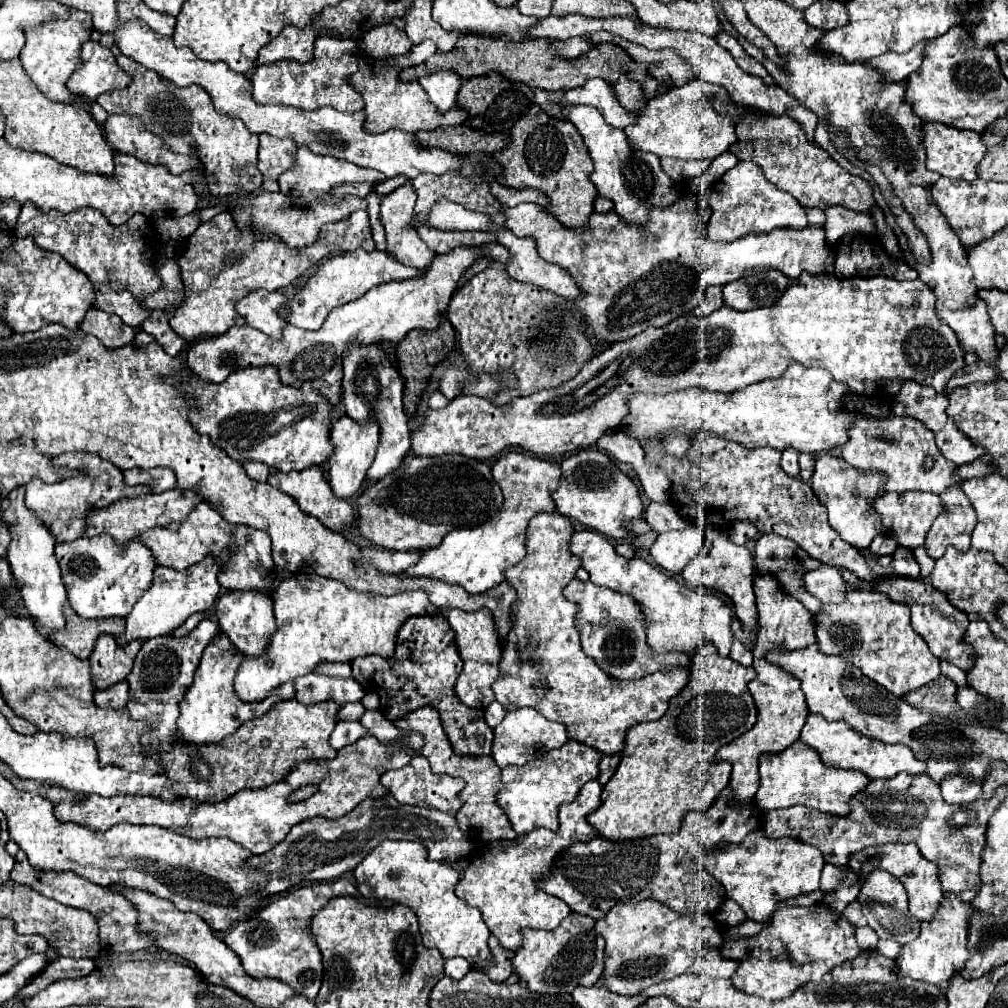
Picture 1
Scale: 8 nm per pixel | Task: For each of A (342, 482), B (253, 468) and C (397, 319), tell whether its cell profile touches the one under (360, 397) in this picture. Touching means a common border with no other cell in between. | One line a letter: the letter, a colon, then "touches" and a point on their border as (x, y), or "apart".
A: touches (378, 437)
B: apart
C: touches (342, 363)

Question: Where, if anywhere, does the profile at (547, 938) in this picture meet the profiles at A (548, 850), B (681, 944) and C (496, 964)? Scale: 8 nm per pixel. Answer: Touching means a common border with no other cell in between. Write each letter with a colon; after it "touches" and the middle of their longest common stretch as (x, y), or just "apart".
A: touches (540, 928)
B: touches (604, 949)
C: touches (511, 962)

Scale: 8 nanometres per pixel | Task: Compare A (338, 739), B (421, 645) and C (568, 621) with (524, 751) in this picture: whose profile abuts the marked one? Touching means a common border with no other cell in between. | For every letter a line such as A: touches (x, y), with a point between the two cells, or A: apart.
A: apart
B: touches (492, 742)
C: touches (544, 716)

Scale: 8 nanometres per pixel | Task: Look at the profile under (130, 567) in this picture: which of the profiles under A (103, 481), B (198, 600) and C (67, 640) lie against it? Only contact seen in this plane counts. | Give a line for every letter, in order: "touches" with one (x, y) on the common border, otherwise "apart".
A: touches (71, 540)
B: touches (142, 591)
C: touches (90, 618)

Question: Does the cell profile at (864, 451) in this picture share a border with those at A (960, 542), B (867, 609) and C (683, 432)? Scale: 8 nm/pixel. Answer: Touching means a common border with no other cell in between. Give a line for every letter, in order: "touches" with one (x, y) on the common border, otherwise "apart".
A: touches (949, 487)
B: apart
C: touches (848, 429)

